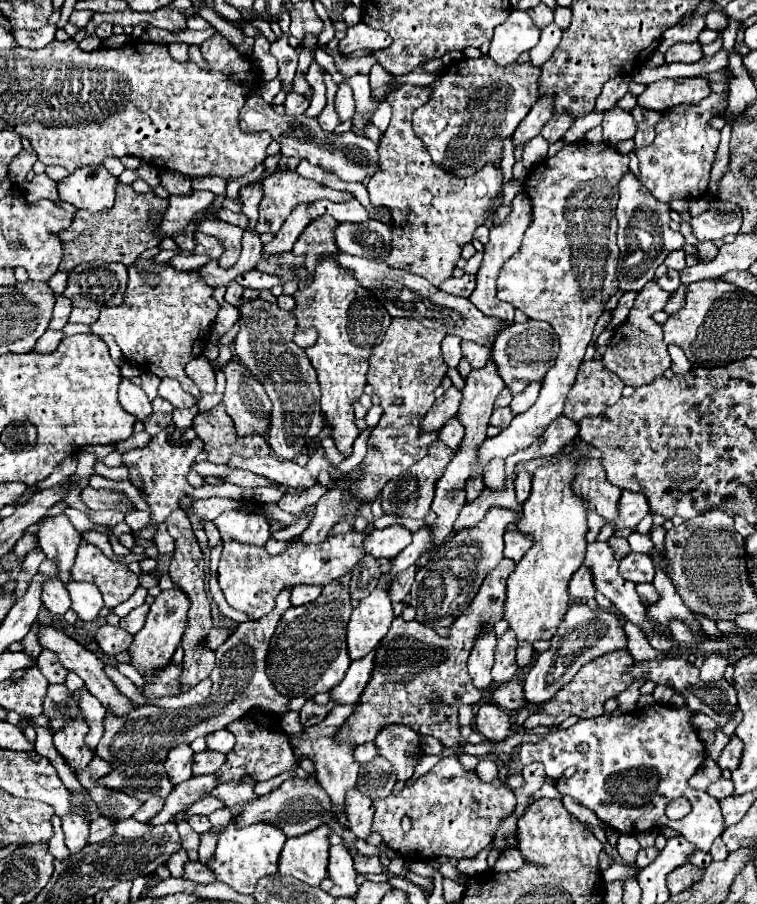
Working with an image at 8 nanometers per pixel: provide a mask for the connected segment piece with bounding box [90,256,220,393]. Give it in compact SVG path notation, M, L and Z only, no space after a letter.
M138 256L128 266L128 288L122 304L102 308L98 322L90 328L98 336L112 334L128 362L142 366L159 378L176 378L190 393L190 388L197 387L184 372L184 364L204 352L218 310L220 304L212 298L212 288L198 276L198 272L176 270L170 262Z

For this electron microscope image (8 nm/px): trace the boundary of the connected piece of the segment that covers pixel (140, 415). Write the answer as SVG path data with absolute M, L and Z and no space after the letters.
M122 380L118 388L118 402L122 408L126 408L128 414L132 414L138 422L144 422L152 416L152 402L144 394L144 390L130 380Z

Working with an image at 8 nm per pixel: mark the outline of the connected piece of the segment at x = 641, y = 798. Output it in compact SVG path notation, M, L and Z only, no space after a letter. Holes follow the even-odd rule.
M654 704L636 712L620 714L618 718L600 716L598 720L578 720L570 728L544 734L536 744L522 744L518 756L524 766L542 762L546 776L554 780L558 780L566 768L578 764L576 774L570 780L558 780L558 790L592 810L610 828L636 834L668 826L686 836L686 840L696 844L700 850L708 852L712 842L722 836L724 828L718 800L688 786L688 778L704 762L704 744L692 726L692 716L694 710L688 706L670 708ZM580 742L588 744L588 752L576 750ZM678 796L690 800L692 812L682 820L668 820L664 814L666 804Z

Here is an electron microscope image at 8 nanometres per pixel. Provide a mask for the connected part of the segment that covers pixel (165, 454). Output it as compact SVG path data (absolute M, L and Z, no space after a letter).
M160 432L158 436L152 438L152 442L146 448L128 450L124 454L124 466L136 466L140 470L140 476L144 480L144 492L148 494L146 502L152 508L152 512L150 512L152 522L164 522L168 518L168 514L178 508L178 502L182 496L190 496L196 500L206 498L204 488L192 488L186 480L190 464L194 462L198 452L202 452L202 440L200 438L194 438L192 444L188 448L184 448L184 446L168 444L164 438L164 432Z

